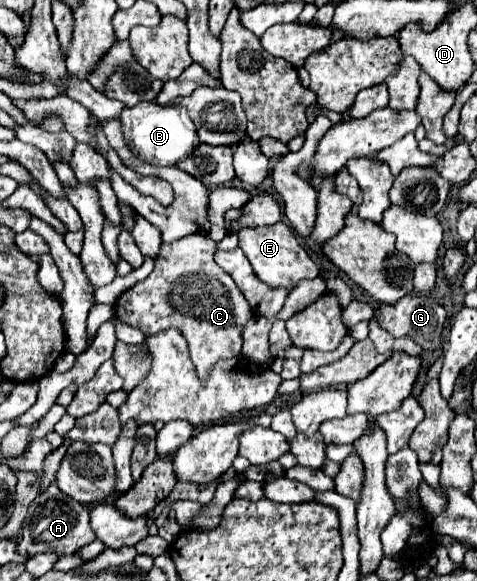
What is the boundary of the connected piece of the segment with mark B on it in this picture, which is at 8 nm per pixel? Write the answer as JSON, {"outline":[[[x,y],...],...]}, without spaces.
{"outline":[[[154,101],[138,103],[134,107],[124,107],[119,120],[130,151],[150,165],[176,165],[182,159],[186,159],[198,145],[196,125],[192,123],[188,111],[182,105],[158,105]]]}

